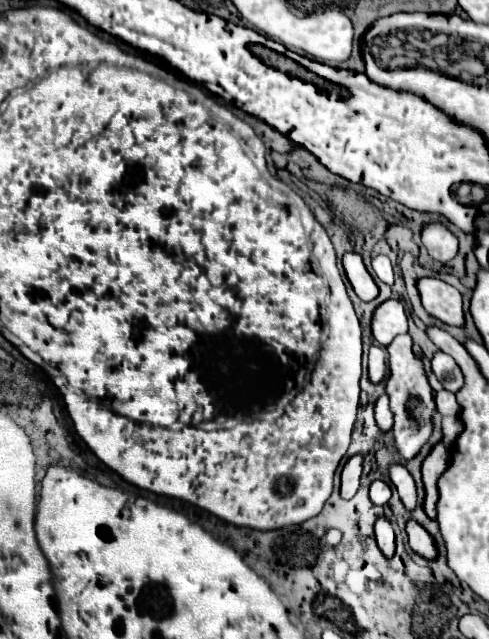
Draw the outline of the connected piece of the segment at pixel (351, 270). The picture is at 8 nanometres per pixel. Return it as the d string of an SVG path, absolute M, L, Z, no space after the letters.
M348 252L348 254L344 254L342 262L344 262L346 276L348 276L354 292L358 294L358 298L364 300L364 302L374 300L378 296L378 286L372 280L372 276L368 274L368 270L362 262L362 256L356 254L356 252Z

